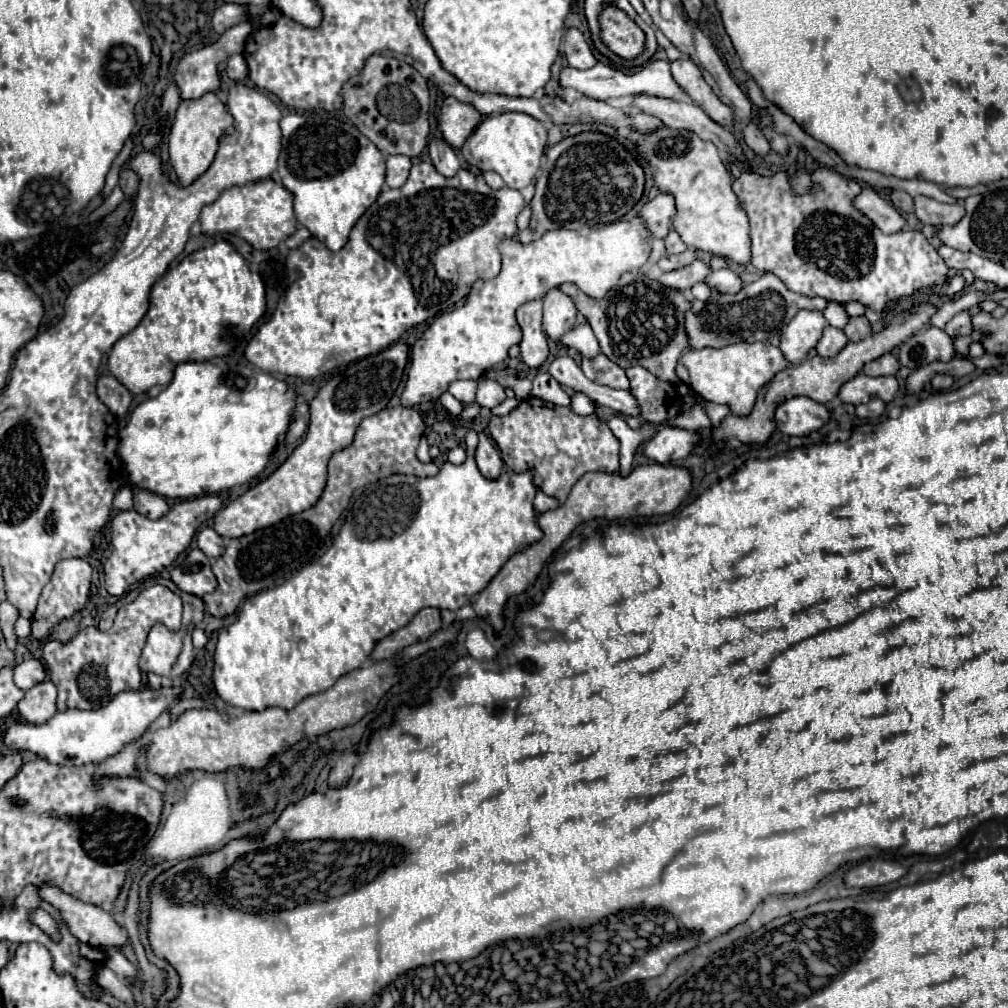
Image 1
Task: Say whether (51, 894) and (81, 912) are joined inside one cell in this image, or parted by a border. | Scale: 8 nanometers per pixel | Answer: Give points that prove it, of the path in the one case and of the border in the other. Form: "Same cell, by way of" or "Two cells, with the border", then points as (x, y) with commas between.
Same cell, by way of (66, 905)

